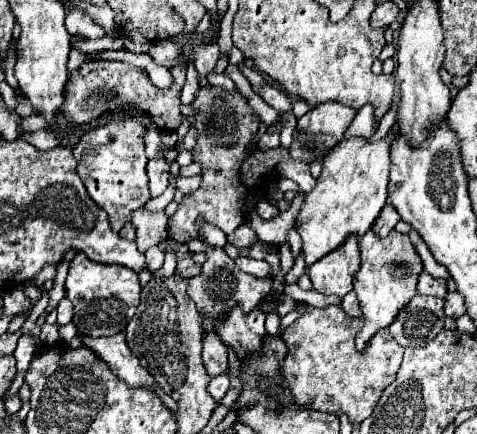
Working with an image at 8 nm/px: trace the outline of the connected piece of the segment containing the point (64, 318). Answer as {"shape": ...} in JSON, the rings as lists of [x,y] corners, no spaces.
{"shape":[[[63,298],[63,300],[59,302],[59,306],[57,306],[57,324],[59,324],[59,326],[69,324],[71,318],[73,318],[73,306],[71,306],[71,302],[69,302],[67,298]]]}

